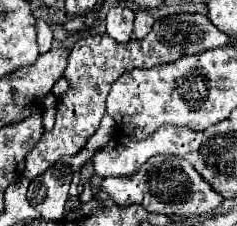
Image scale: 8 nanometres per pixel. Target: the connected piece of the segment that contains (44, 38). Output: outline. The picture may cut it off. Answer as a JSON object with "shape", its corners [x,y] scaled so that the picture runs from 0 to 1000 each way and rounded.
{"shape":[[[160,93],[152,137],[160,137],[160,208],[169,208],[169,235],[186,235],[186,226],[203,226],[219,208],[219,128],[186,93]]]}

